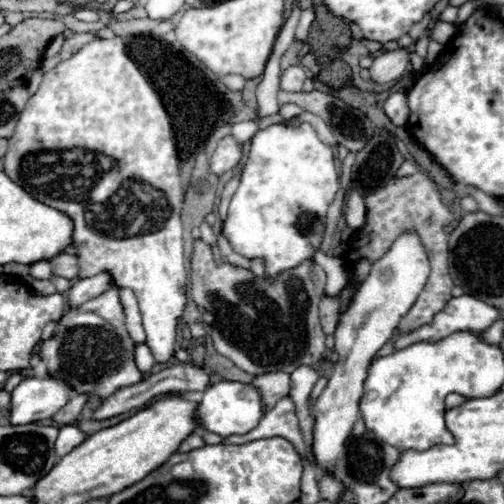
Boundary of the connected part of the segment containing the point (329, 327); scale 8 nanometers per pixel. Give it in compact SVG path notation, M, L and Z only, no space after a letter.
M322 297L320 301L320 323L324 331L334 331L336 329L336 319L338 319L338 309L340 309L340 301L330 299L330 297Z

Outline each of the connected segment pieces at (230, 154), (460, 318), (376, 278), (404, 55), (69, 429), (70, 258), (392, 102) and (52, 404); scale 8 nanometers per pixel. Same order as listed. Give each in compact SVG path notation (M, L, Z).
M224 137L218 143L214 155L210 157L210 173L216 177L224 175L240 161L240 155L242 155L242 149L238 147L238 143L232 137Z
M472 295L454 297L448 301L448 305L434 315L434 319L426 325L420 325L412 329L410 333L404 333L396 341L396 349L410 347L418 341L440 341L456 331L472 331L480 333L488 329L496 319L500 311Z
M404 231L396 237L392 247L372 263L370 275L360 285L350 307L340 317L340 325L334 333L334 349L340 355L340 361L334 365L326 389L312 407L312 455L316 467L324 469L326 473L336 471L336 463L344 453L344 443L358 419L358 401L362 395L364 375L374 353L392 337L392 331L398 327L400 319L410 311L410 307L414 305L416 297L428 281L428 273L430 261L420 237L414 231Z
M396 49L396 51L386 51L382 55L378 55L370 67L370 75L372 81L376 83L390 83L390 81L398 81L402 77L402 73L406 71L410 61L410 53L404 49Z
M62 425L60 427L60 433L58 433L58 439L56 439L56 455L62 457L66 453L70 453L74 447L78 447L82 441L86 439L86 435L76 427L76 425Z
M56 255L50 261L52 273L58 277L66 277L66 279L76 279L78 277L78 263L76 263L76 255Z
M392 93L384 101L384 113L388 115L388 119L394 125L404 127L406 121L408 121L408 101L406 101L406 93Z
M52 377L22 379L10 393L10 425L26 425L50 419L64 403L72 389Z

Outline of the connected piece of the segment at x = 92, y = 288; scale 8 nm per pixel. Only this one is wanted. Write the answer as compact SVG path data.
M106 271L90 277L90 279L78 279L72 289L68 291L68 305L74 309L74 307L80 307L82 303L86 303L88 299L100 295L100 291L106 291L108 289L108 283L110 283L110 275Z

